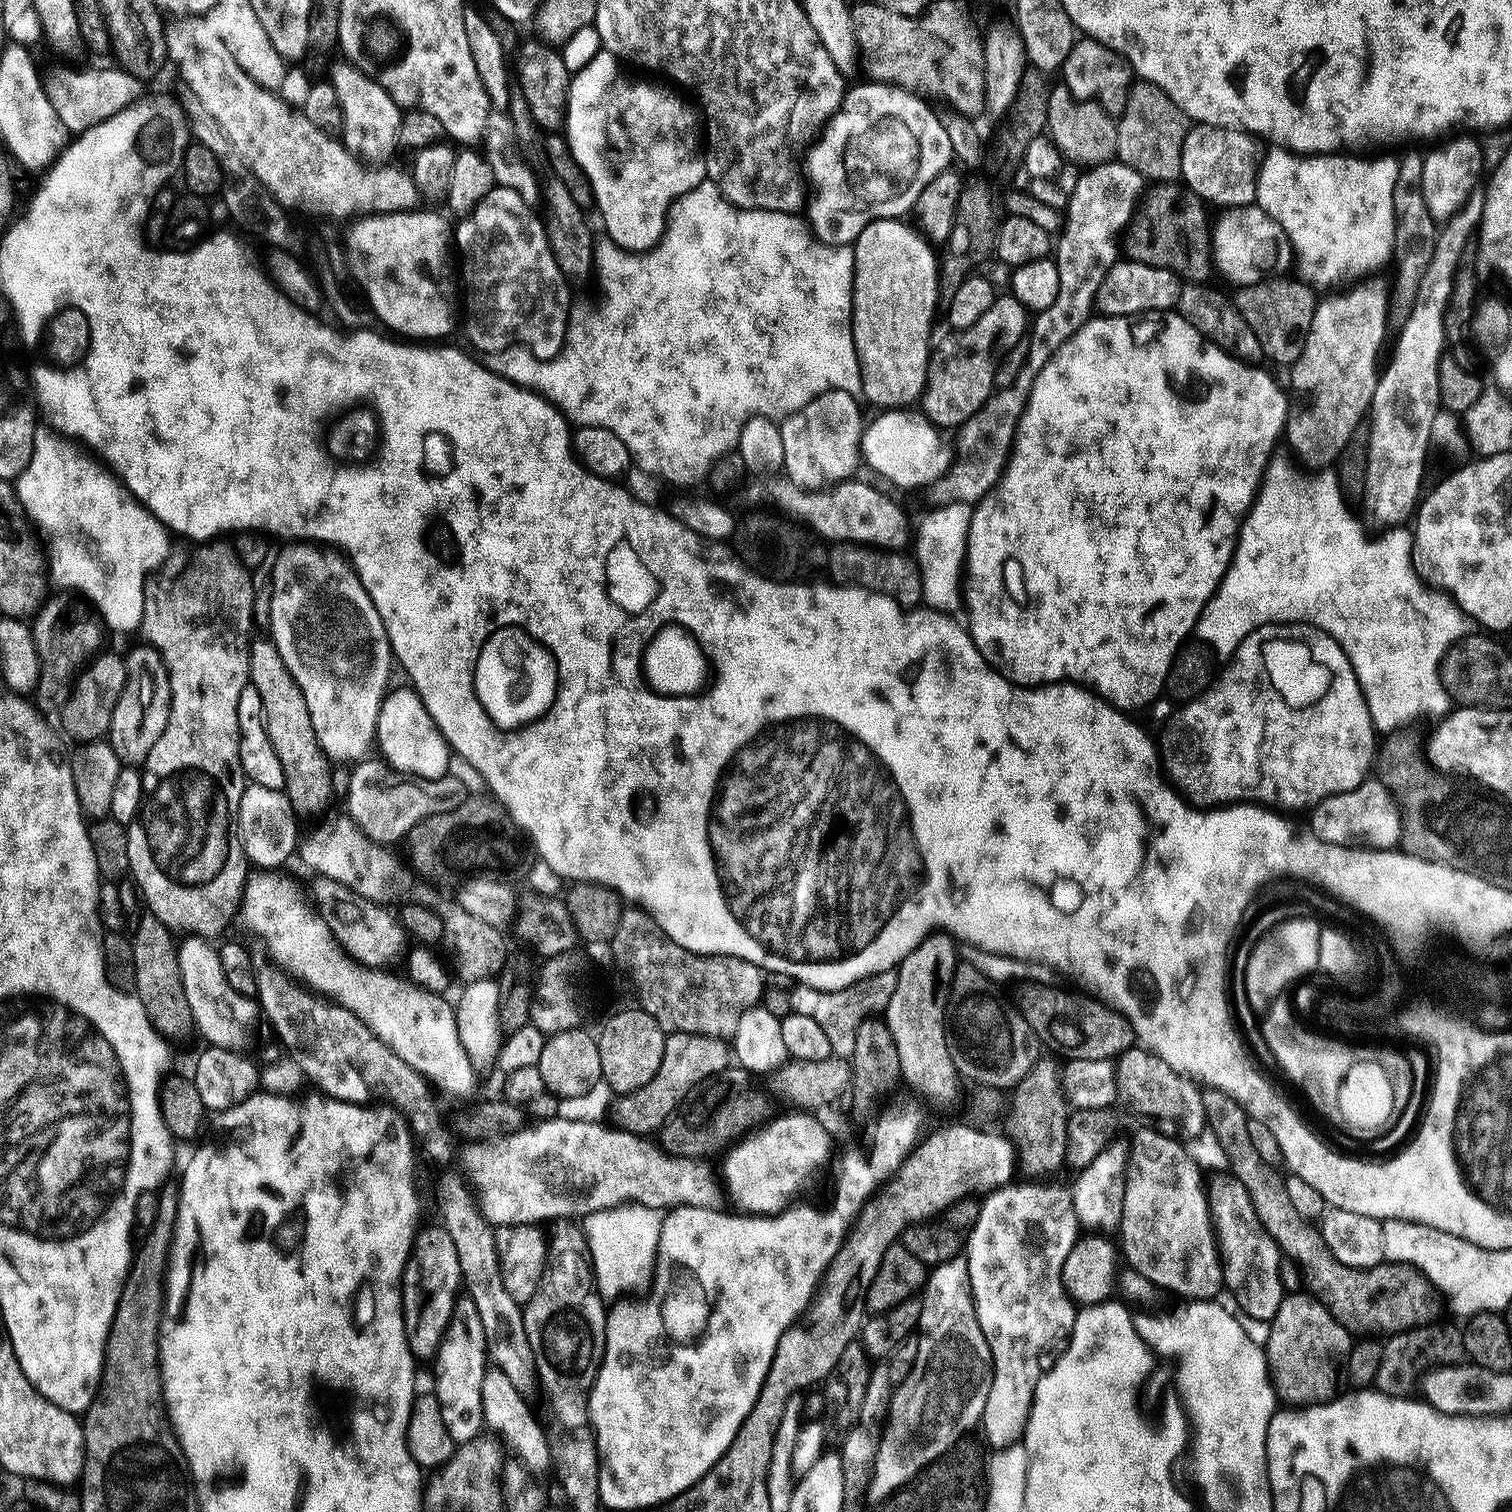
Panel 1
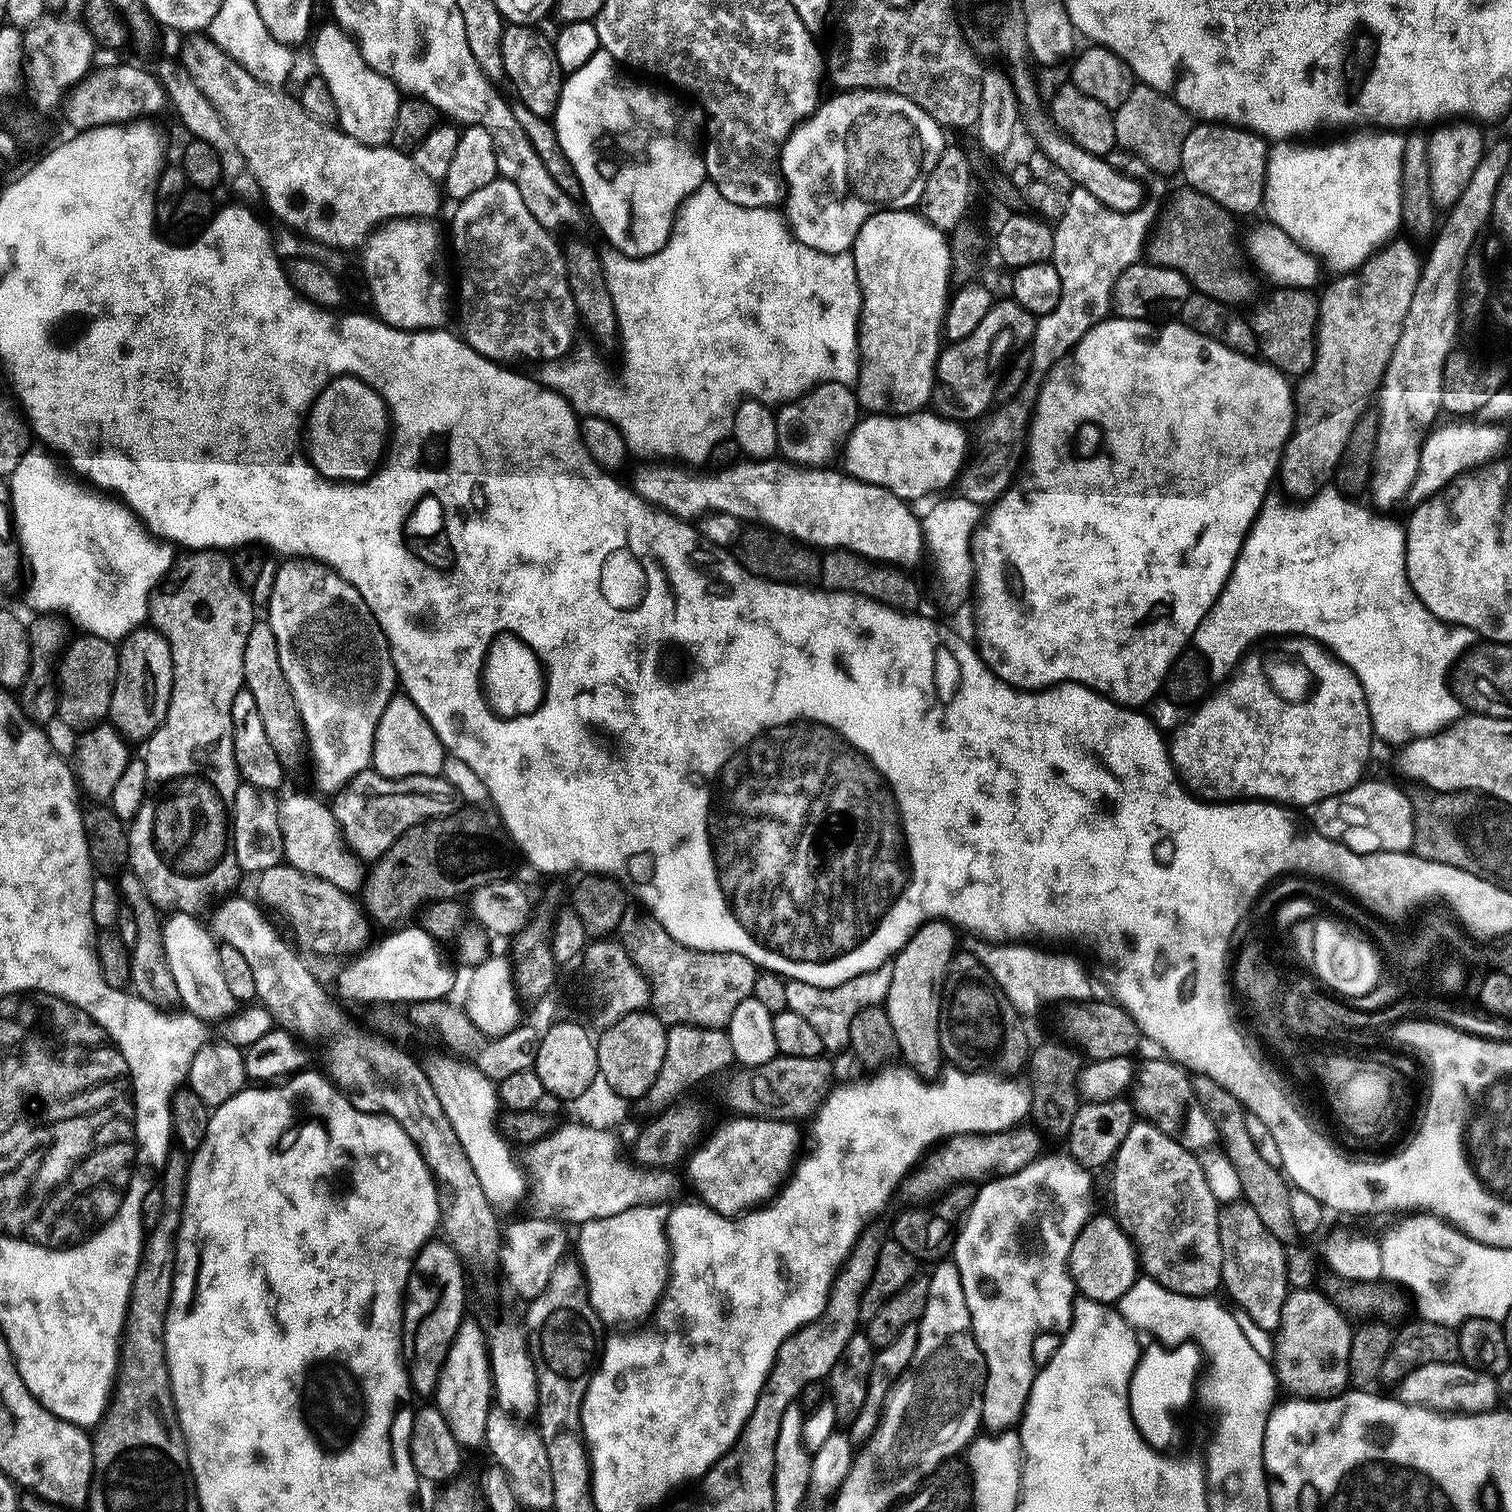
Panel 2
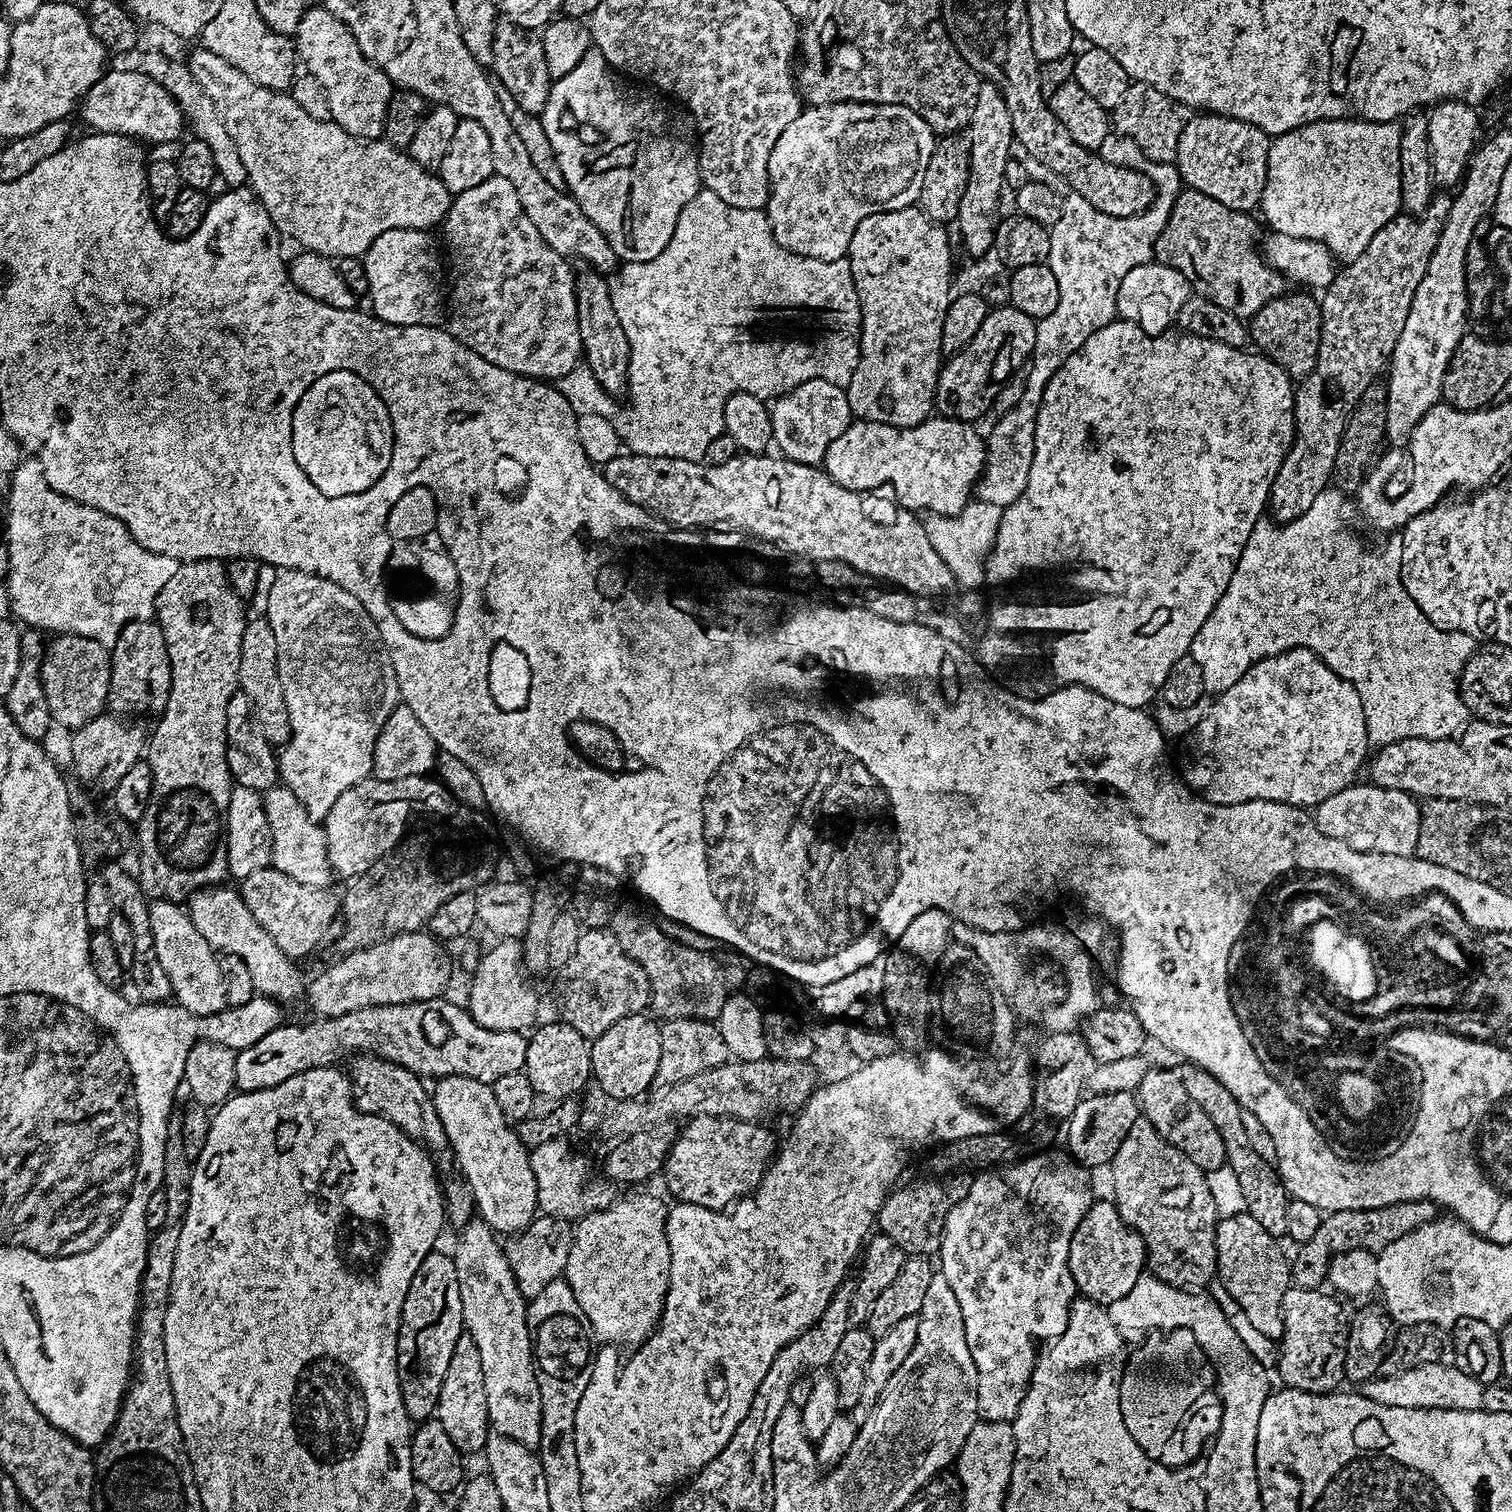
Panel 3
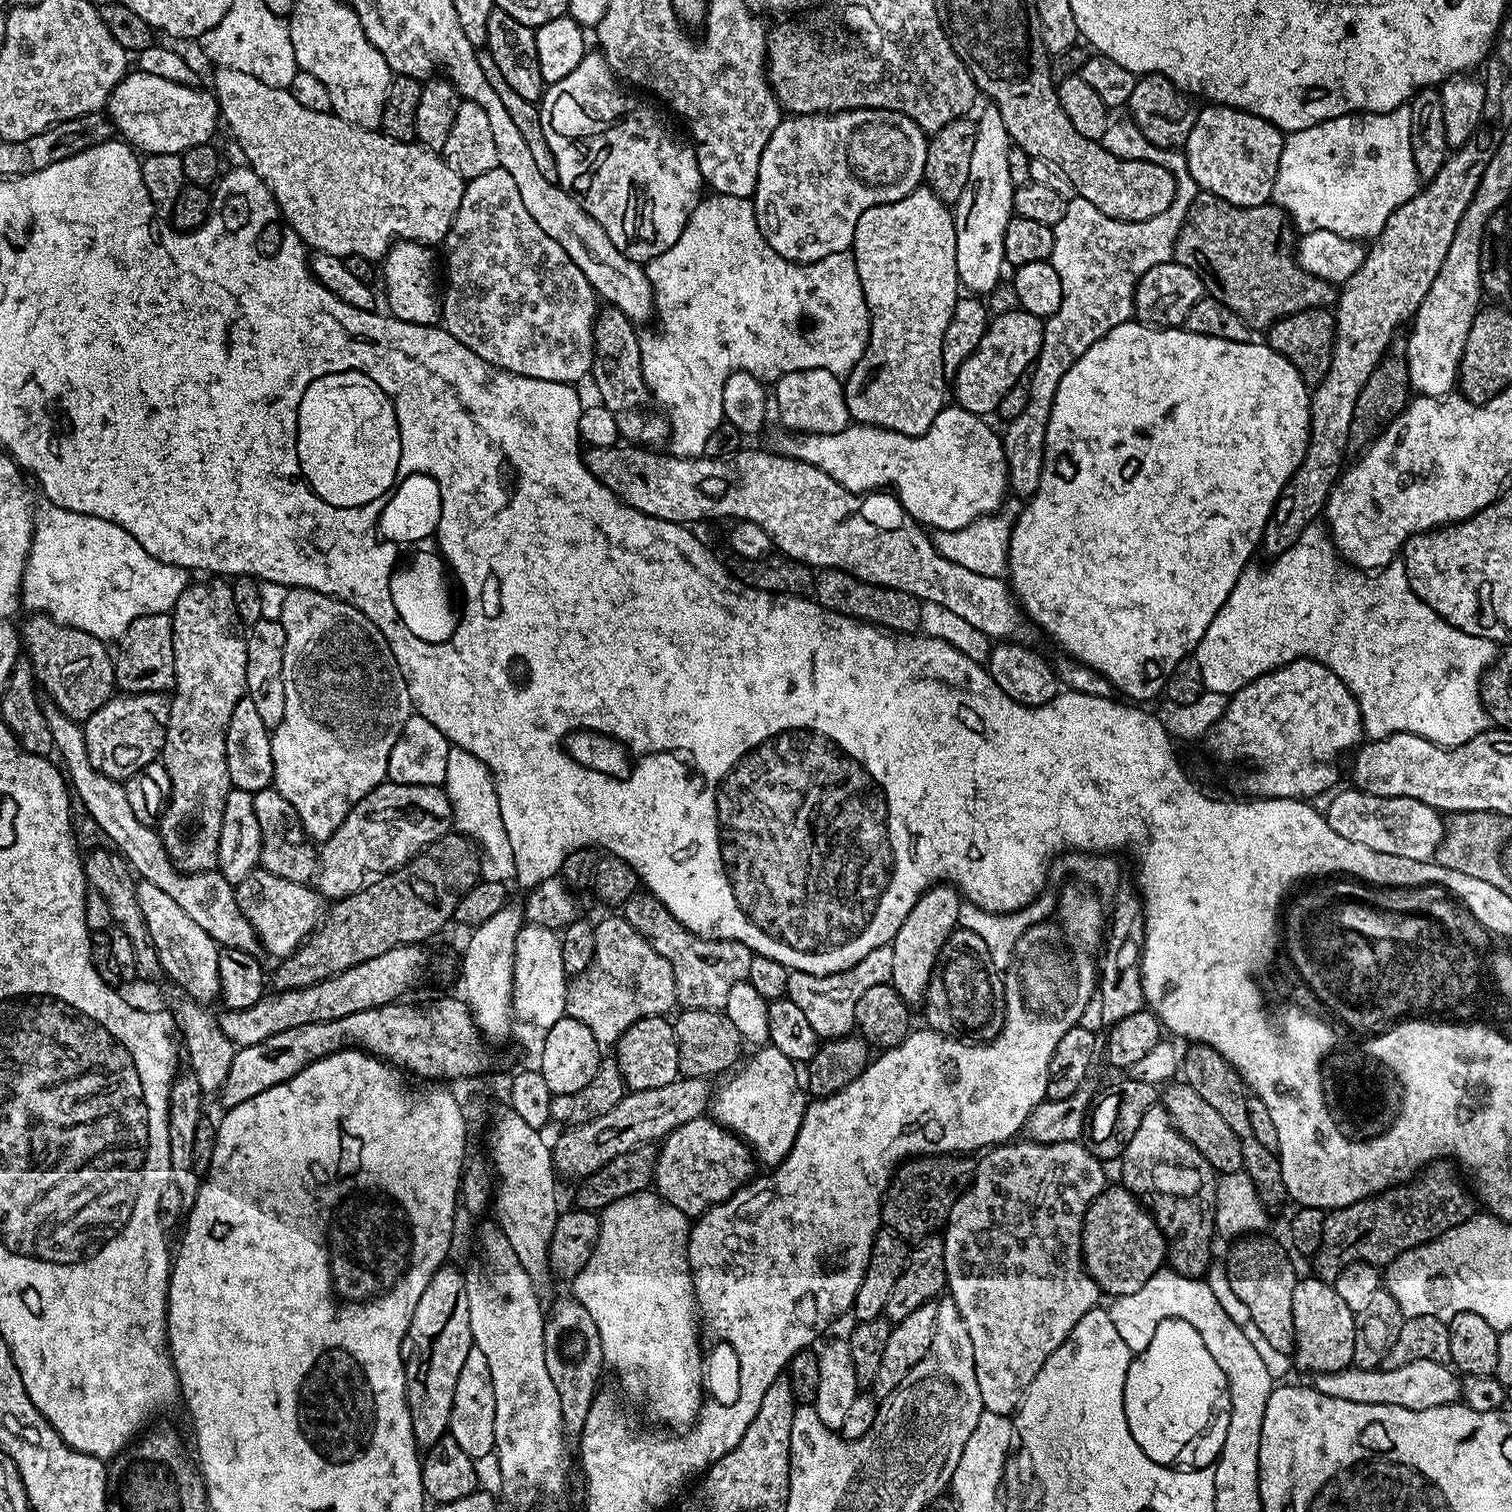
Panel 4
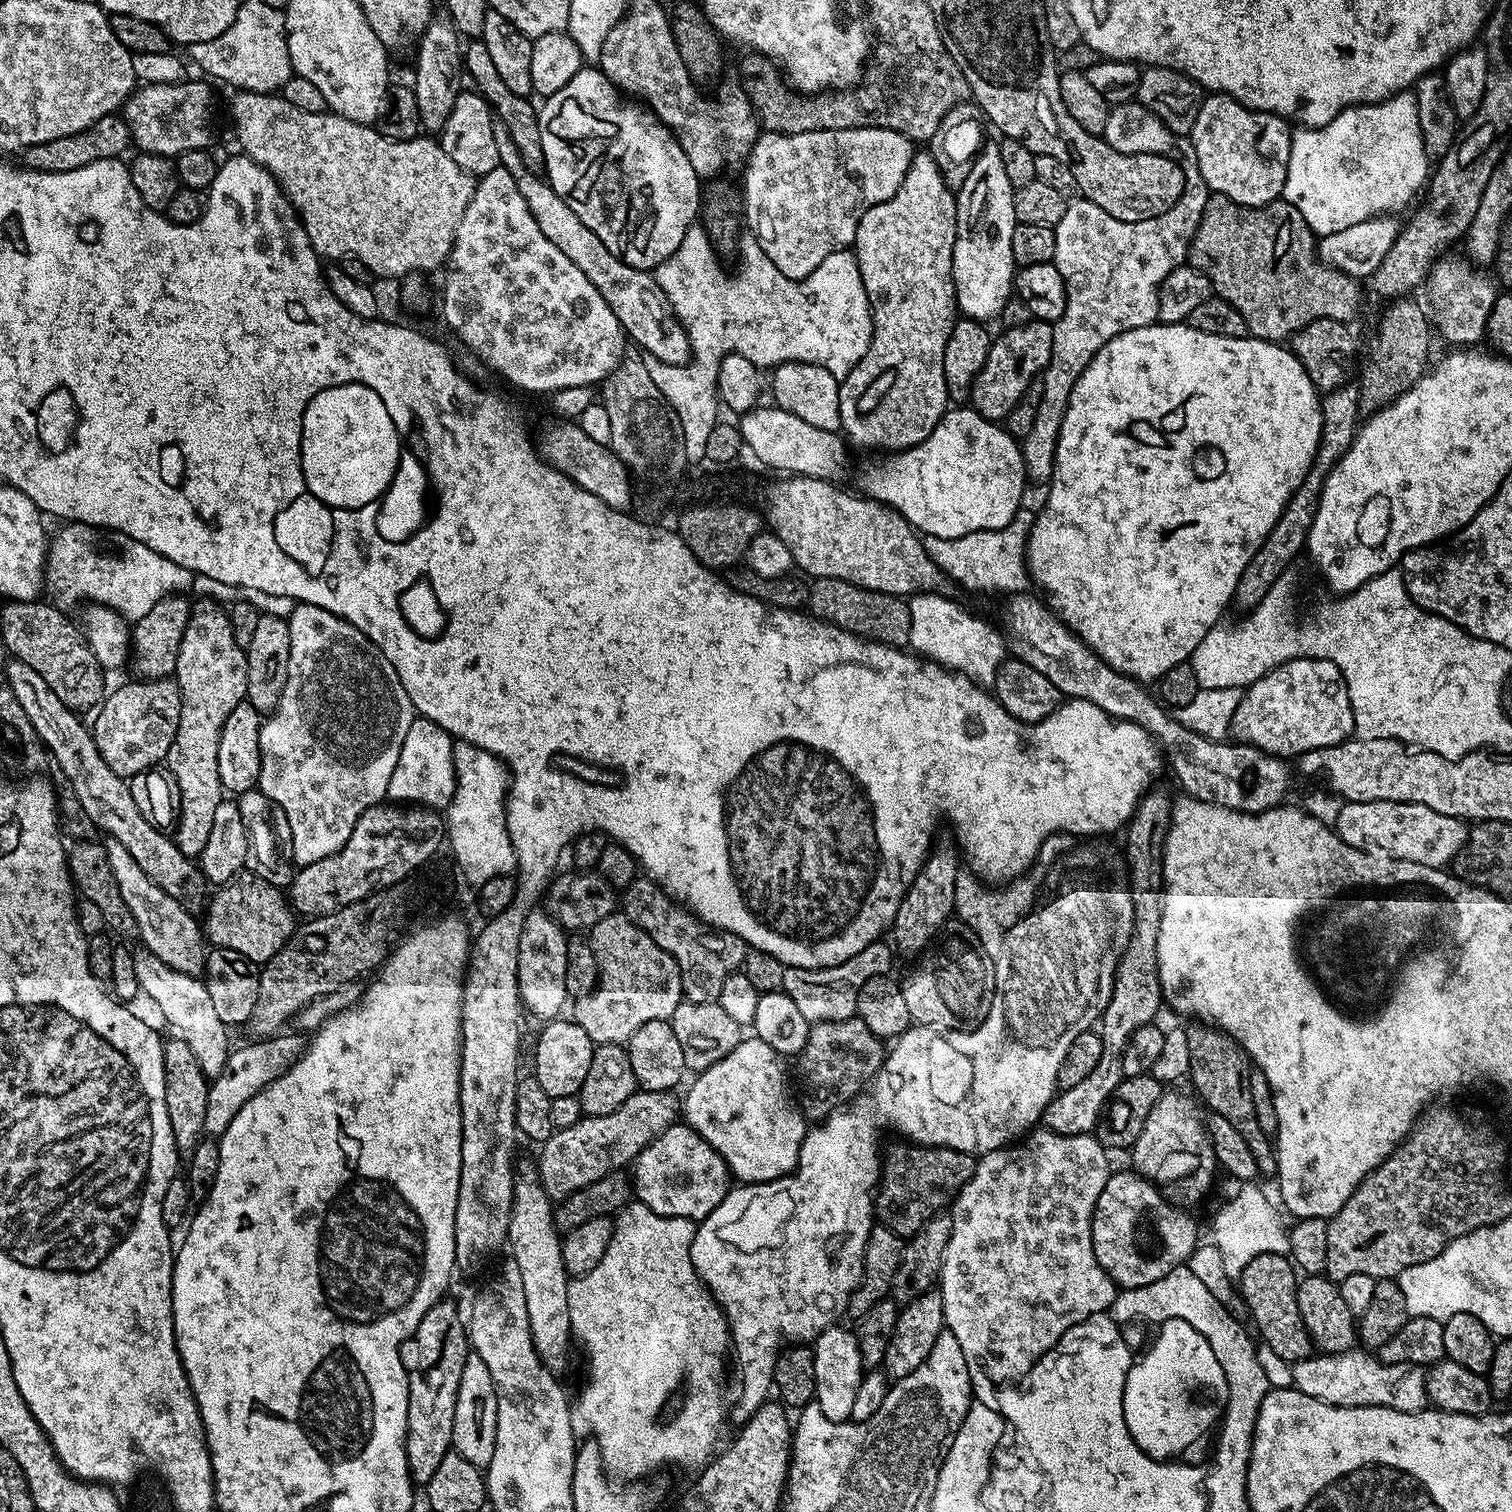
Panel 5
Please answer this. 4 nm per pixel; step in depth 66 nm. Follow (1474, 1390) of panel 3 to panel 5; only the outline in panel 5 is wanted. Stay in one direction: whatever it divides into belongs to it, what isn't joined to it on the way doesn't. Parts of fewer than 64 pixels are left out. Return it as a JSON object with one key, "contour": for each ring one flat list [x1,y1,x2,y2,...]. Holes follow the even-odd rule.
{"contour":[[1364,1350,1313,1354,1292,1365,1292,1372,1293,1388,1330,1406,1393,1408,1399,1412,1422,1412,1430,1404,1423,1367,1414,1364,1387,1364]]}

